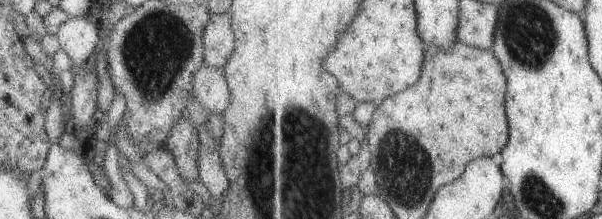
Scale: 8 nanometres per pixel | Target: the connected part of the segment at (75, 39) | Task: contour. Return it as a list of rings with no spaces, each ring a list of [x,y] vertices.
[[[68,18],[57,28],[56,38],[60,48],[73,66],[89,62],[99,47],[99,27],[83,18]]]

